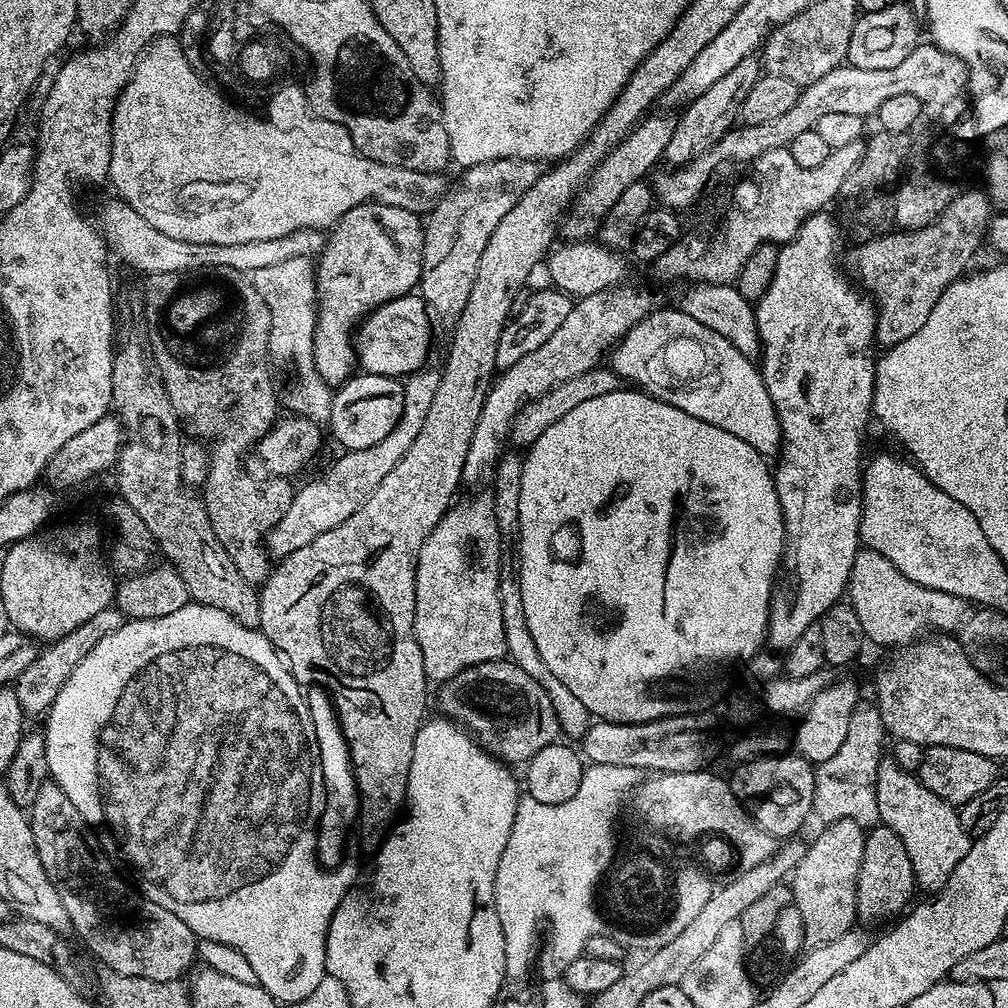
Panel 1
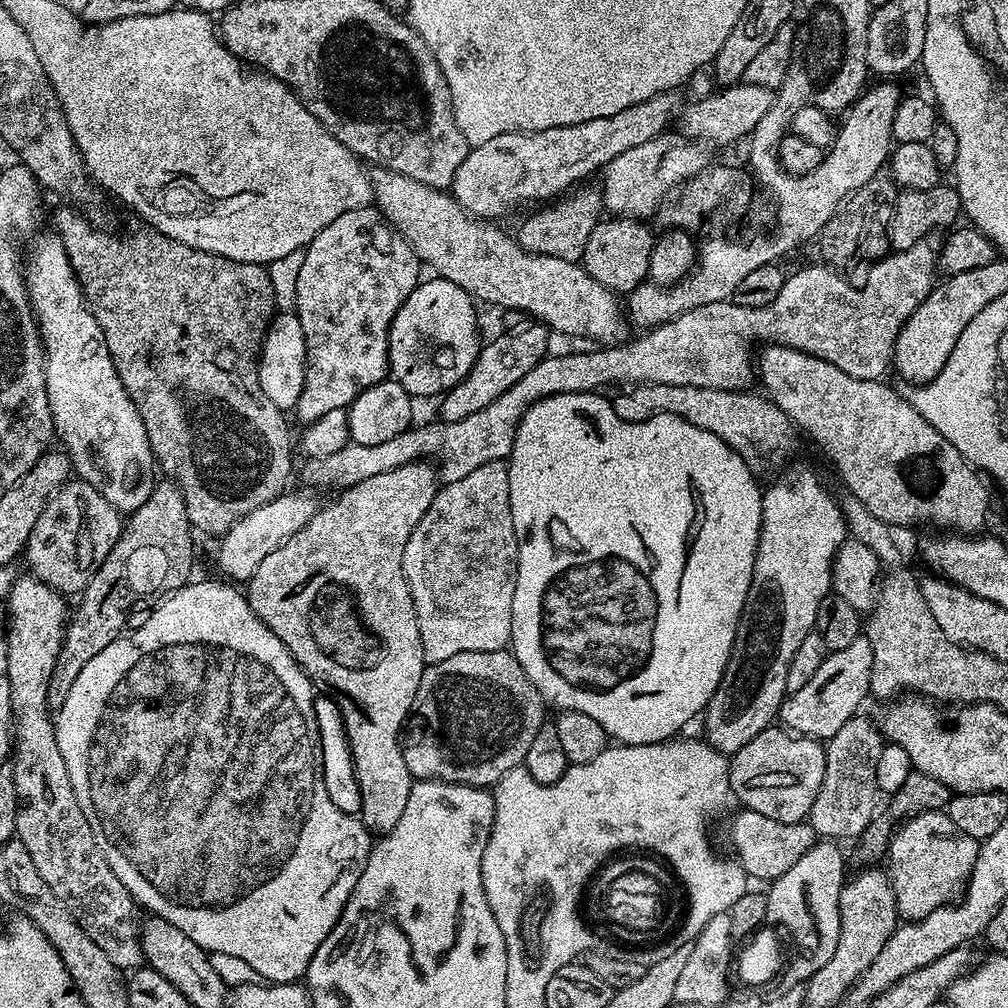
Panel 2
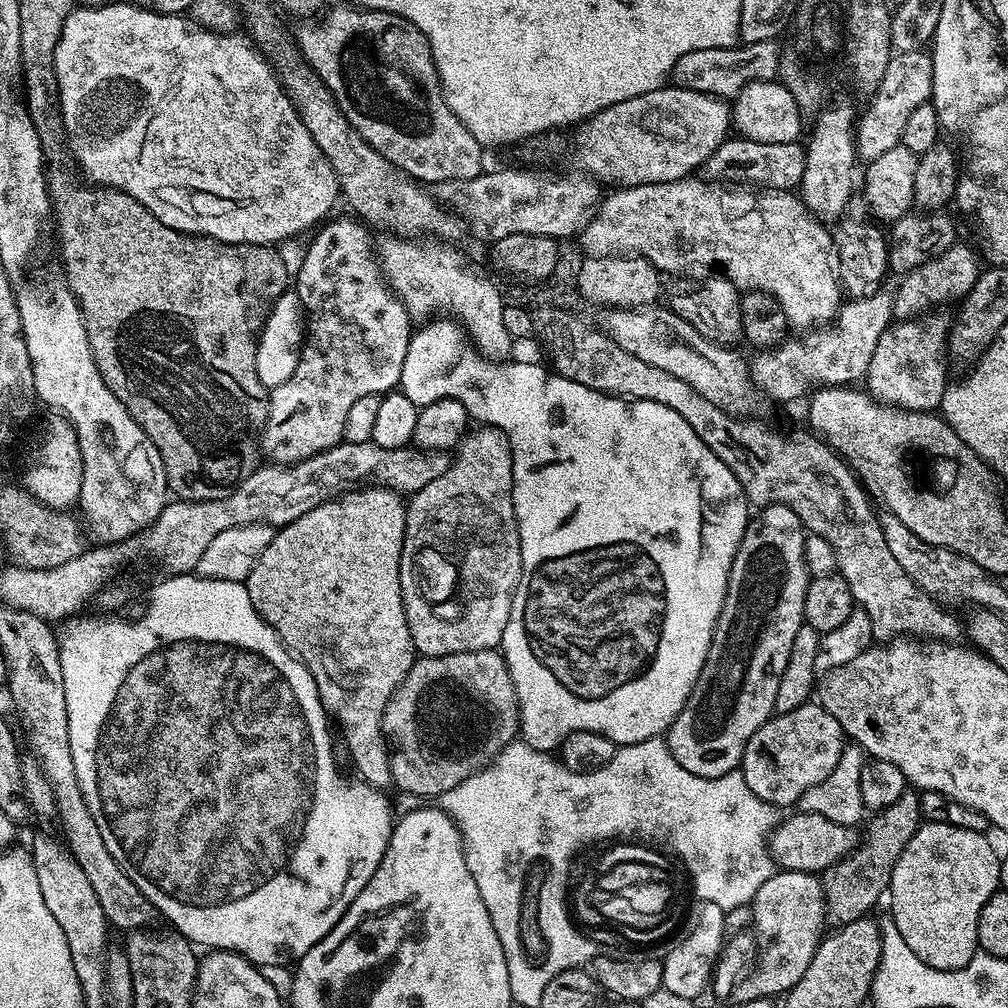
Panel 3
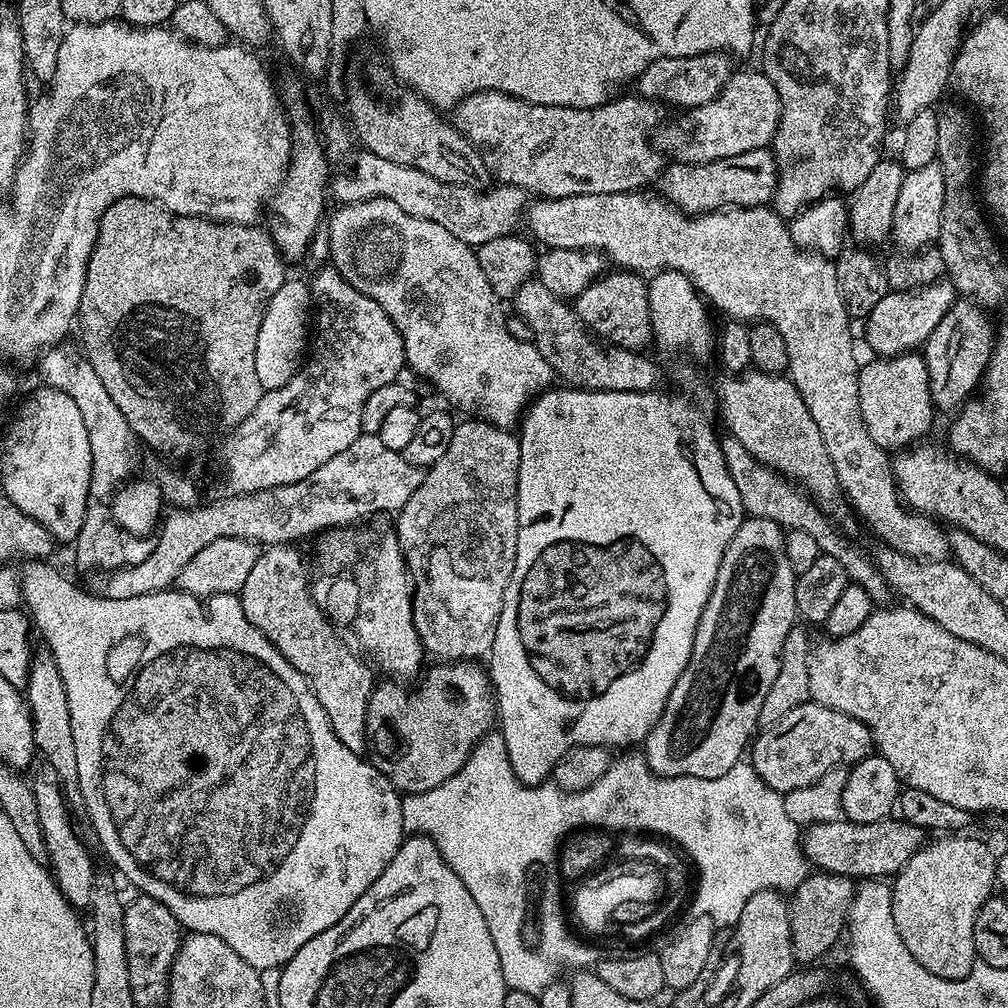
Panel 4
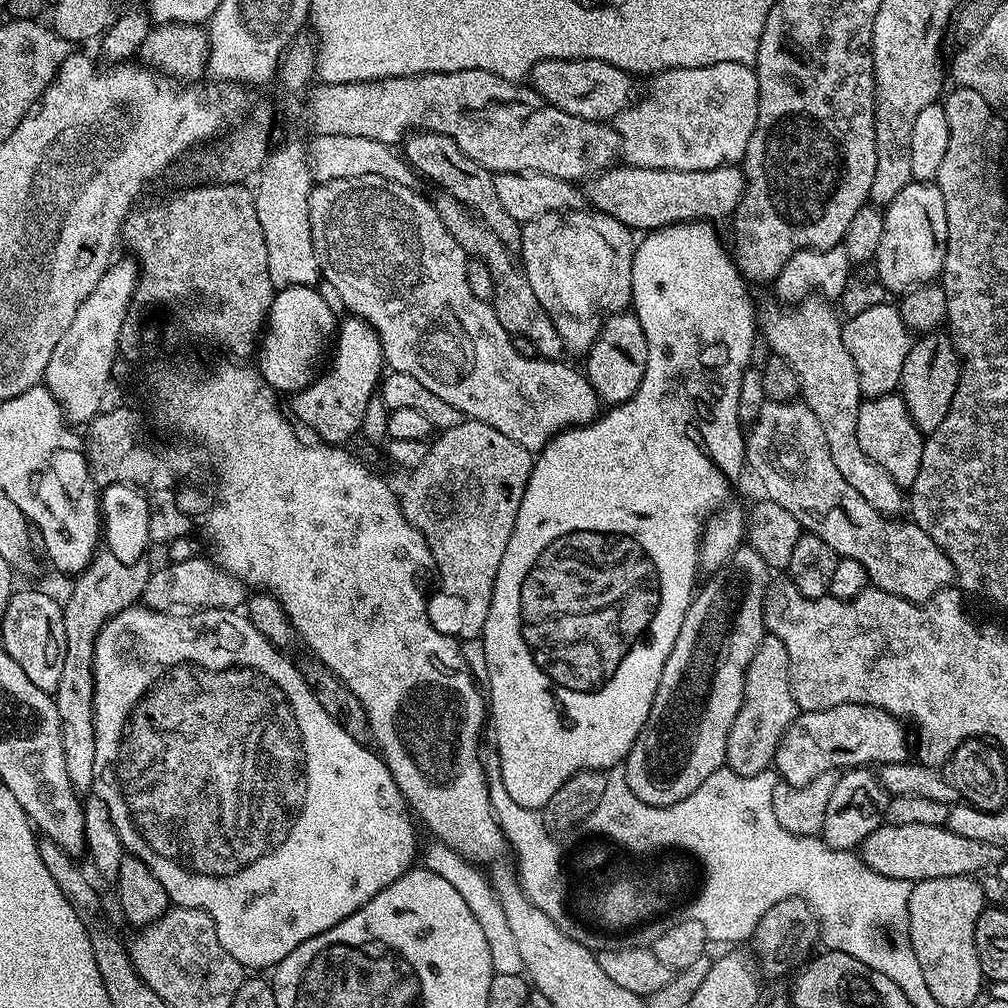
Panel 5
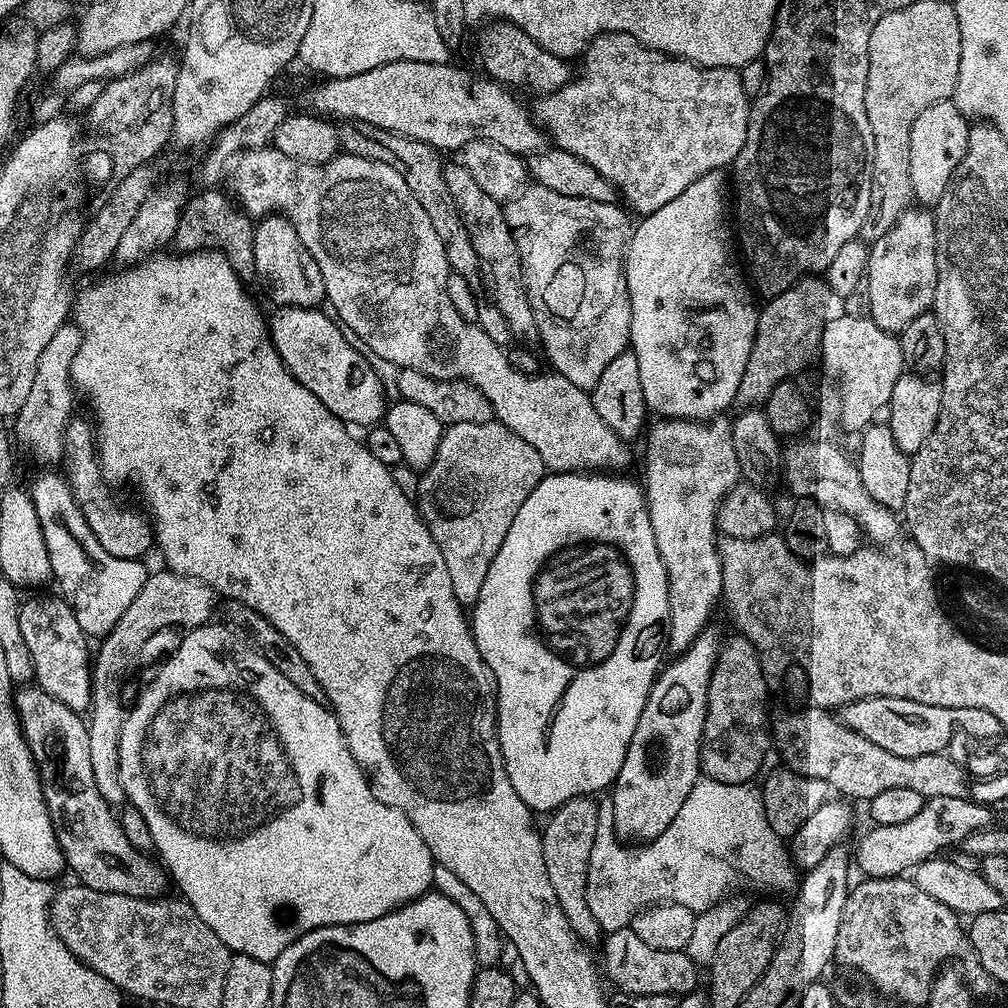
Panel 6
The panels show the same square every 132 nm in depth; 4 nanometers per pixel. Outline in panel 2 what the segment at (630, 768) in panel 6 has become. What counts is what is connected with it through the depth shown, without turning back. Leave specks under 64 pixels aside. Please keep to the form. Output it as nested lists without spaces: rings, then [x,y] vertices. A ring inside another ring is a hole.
[[[796,468],[793,472],[785,471],[777,484],[763,489],[762,522],[758,550],[754,558],[754,574],[750,582],[748,600],[740,615],[736,627],[736,637],[722,682],[710,698],[702,713],[704,732],[707,743],[725,754],[734,754],[750,742],[763,728],[769,727],[779,717],[780,707],[788,695],[786,674],[802,638],[816,627],[816,615],[822,598],[832,592],[832,560],[842,542],[849,539],[848,522],[844,518],[843,507],[832,501],[832,496],[820,485],[820,480],[808,468]]]

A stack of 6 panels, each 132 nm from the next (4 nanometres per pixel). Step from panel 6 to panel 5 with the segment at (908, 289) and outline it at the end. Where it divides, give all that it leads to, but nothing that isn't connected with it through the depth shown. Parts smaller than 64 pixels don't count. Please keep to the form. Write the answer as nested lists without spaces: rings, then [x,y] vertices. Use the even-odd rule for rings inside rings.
[[[913,182],[905,186],[883,209],[884,233],[878,242],[876,259],[878,278],[889,293],[903,294],[917,284],[935,281],[944,271],[948,227],[946,202],[935,182]]]

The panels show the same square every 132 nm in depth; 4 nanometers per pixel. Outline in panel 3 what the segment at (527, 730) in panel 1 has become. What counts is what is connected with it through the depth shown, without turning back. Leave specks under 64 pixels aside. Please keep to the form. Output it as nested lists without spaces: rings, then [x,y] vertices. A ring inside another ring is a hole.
[[[483,648],[477,652],[455,652],[445,656],[420,656],[410,666],[406,678],[390,698],[382,718],[382,730],[392,757],[392,783],[397,789],[400,787],[402,791],[409,792],[412,796],[432,796],[432,798],[446,794],[446,790],[454,790],[454,786],[458,786],[458,782],[466,782],[466,778],[470,778],[475,772],[481,772],[510,741],[520,736],[518,694],[514,690],[514,682],[510,678],[510,670],[504,661],[503,651],[495,648]]]

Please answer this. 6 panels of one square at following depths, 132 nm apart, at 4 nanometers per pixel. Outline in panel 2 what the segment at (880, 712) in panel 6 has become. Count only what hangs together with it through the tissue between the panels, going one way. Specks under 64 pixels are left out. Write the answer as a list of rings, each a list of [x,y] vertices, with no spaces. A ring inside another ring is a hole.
[[[783,726],[763,728],[757,736],[750,738],[750,742],[746,742],[746,746],[742,746],[742,750],[738,750],[731,757],[728,777],[733,797],[739,803],[741,800],[744,803],[741,805],[747,811],[766,814],[766,818],[774,818],[778,822],[798,824],[807,821],[810,810],[814,806],[814,798],[818,798],[818,790],[822,786],[822,778],[826,770],[825,751],[825,745],[810,736],[793,734]]]

